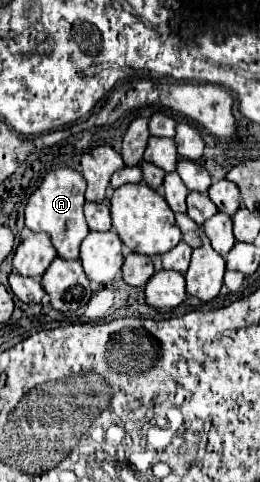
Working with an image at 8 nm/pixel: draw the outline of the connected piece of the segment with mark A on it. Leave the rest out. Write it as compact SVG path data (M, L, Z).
M58 168L46 174L40 188L30 196L26 204L26 228L30 228L32 232L46 232L52 238L58 256L66 260L78 258L80 244L90 232L82 212L84 190L86 190L86 180L80 172L72 168Z

